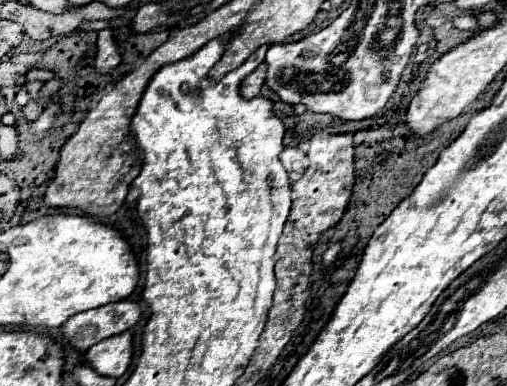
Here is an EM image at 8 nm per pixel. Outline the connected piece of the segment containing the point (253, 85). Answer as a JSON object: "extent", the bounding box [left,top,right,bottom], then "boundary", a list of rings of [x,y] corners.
{"extent":[240,64,266,98],"boundary":[[[260,64],[252,74],[248,74],[240,84],[240,94],[244,98],[256,98],[260,94],[260,88],[266,78],[266,64]]]}

